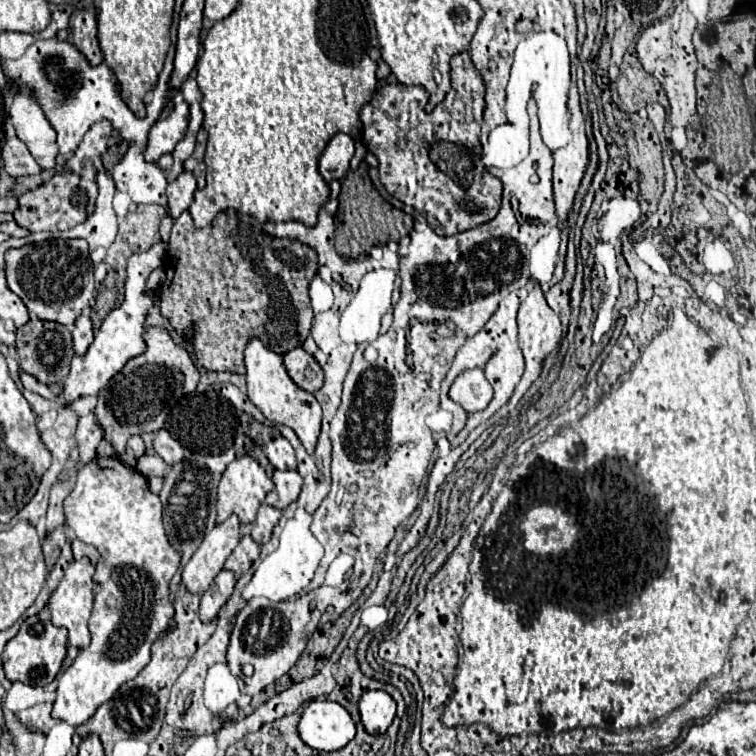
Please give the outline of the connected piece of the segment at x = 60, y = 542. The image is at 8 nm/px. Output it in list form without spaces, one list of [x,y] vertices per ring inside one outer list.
[[[59,527],[55,529],[53,533],[49,533],[45,539],[43,539],[43,557],[45,557],[45,563],[47,563],[47,571],[53,569],[55,561],[59,559],[59,553],[61,553],[61,547],[65,545],[65,527]]]

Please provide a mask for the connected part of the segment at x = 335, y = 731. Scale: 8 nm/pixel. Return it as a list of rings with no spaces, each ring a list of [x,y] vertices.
[[[311,701],[301,715],[299,735],[317,751],[337,751],[355,737],[355,721],[339,703]]]

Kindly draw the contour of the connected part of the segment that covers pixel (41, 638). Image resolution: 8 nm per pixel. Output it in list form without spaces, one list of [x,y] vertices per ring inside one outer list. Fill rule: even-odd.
[[[47,613],[27,617],[21,623],[21,629],[17,631],[17,635],[3,649],[5,677],[9,681],[21,681],[33,687],[45,687],[59,673],[65,653],[67,653],[67,629],[65,627],[55,627]]]

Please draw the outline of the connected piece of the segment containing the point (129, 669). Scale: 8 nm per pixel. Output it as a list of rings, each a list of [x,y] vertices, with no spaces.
[[[95,457],[91,463],[77,471],[75,489],[65,499],[65,517],[67,527],[73,529],[75,537],[89,545],[95,545],[101,553],[97,571],[93,575],[93,581],[99,585],[99,589],[95,593],[95,603],[89,619],[91,645],[81,649],[75,663],[61,675],[51,717],[61,719],[73,727],[83,725],[87,719],[91,719],[91,715],[95,715],[97,707],[111,699],[123,683],[133,679],[149,663],[153,641],[161,633],[171,629],[173,605],[167,597],[167,589],[171,577],[179,567],[181,555],[169,545],[161,515],[163,505],[159,501],[159,495],[153,495],[149,491],[147,479],[139,471],[125,467],[119,459]]]

